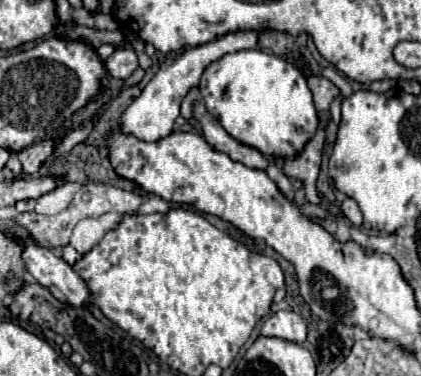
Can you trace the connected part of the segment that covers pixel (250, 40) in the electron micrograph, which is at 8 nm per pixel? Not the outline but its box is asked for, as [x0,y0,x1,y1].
[121,30,267,142]

